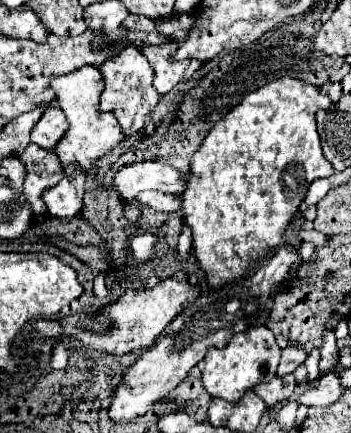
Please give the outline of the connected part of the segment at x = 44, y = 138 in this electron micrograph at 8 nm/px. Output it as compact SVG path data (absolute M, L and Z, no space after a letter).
M48 104L40 122L36 122L36 126L32 128L30 140L40 148L52 150L58 144L58 140L64 136L66 128L68 128L68 122L64 118L64 112L56 104Z

